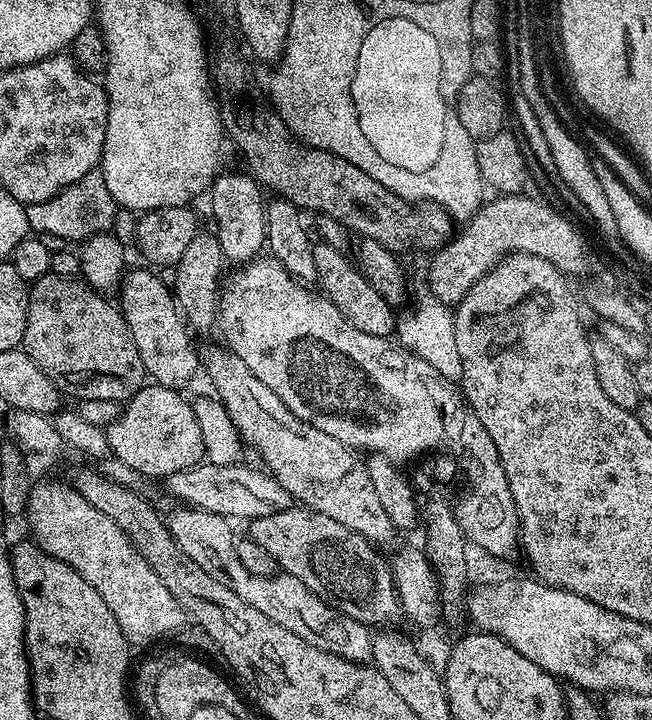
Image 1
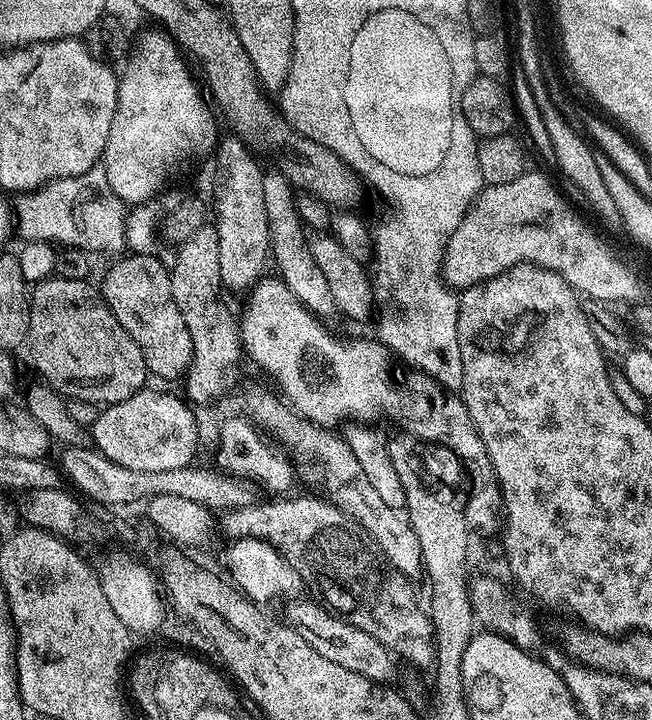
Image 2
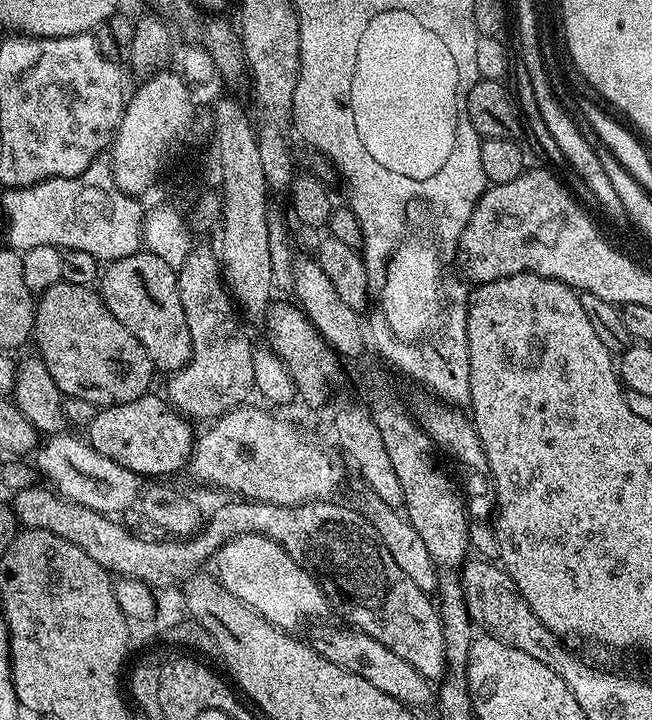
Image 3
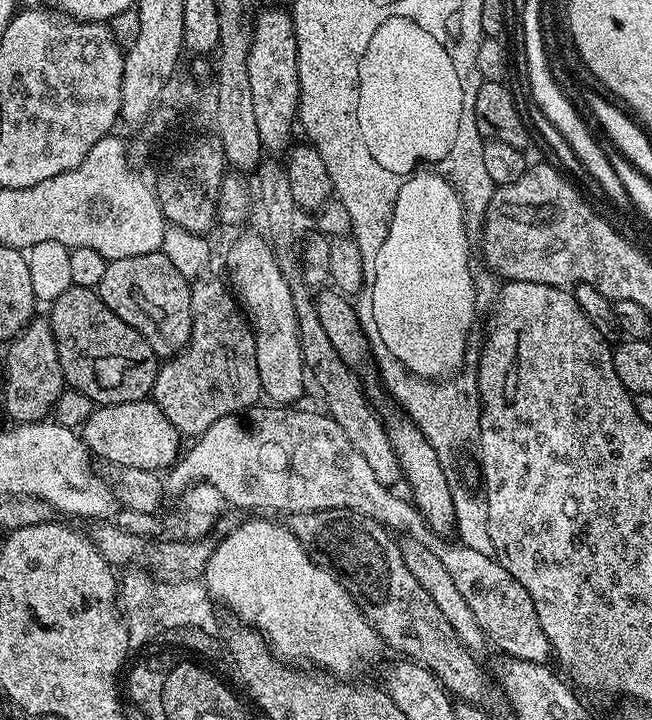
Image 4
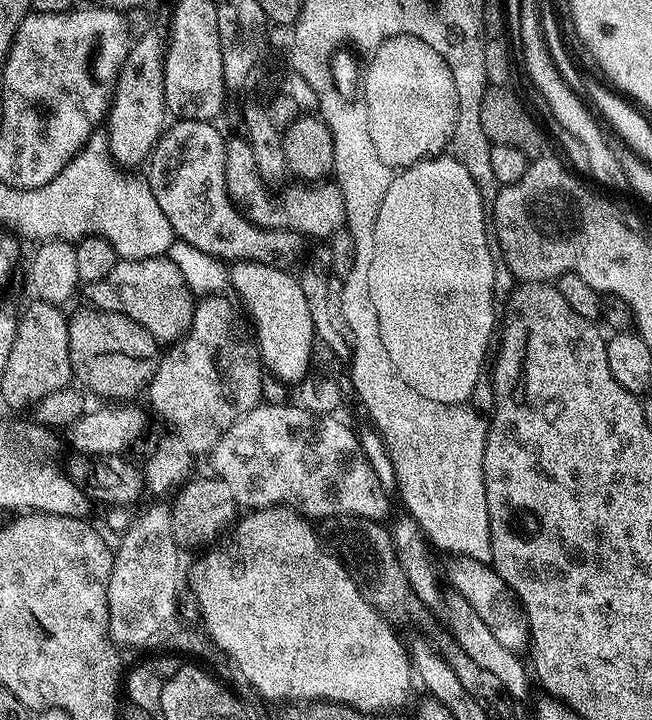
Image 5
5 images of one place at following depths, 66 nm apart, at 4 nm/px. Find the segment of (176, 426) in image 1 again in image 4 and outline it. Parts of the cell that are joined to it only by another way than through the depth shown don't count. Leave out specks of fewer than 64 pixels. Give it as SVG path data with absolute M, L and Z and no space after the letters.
M152 398L125 404L105 404L93 407L90 418L83 426L82 439L93 457L101 456L102 459L109 460L116 468L137 468L154 473L171 468L182 452L182 447L180 448L182 433L173 426L170 418L166 418L166 414Z

